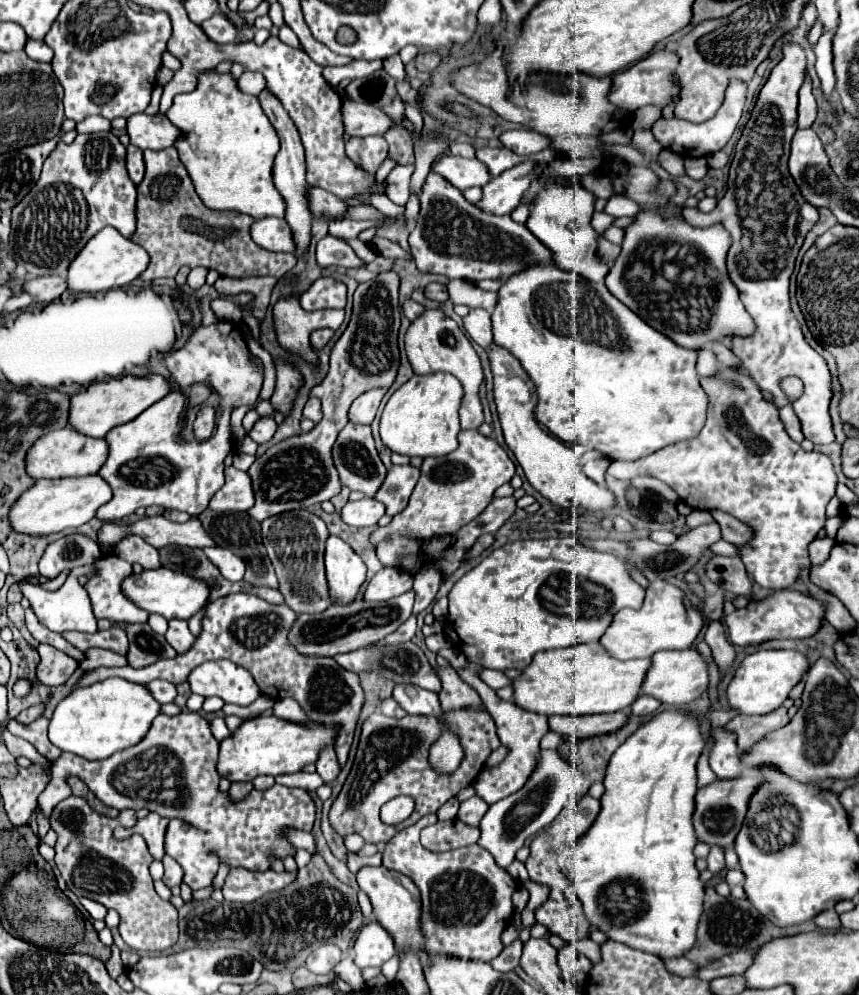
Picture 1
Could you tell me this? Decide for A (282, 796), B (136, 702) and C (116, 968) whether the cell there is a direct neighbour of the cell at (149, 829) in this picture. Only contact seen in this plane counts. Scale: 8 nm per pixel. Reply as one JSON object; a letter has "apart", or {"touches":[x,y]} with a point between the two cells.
{"A":{"touches":[160,814]},"B":"apart","C":"apart"}

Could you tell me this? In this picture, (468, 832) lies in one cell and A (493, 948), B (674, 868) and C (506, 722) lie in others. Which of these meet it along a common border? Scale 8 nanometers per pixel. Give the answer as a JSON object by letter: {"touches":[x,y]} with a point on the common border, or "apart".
{"A":{"touches":[440,851]},"B":"apart","C":"apart"}

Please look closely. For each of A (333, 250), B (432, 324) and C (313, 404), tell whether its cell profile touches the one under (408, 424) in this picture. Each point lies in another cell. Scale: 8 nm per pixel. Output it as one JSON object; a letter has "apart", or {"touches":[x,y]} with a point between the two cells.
{"A":"apart","B":{"touches":[458,381]},"C":"apart"}

